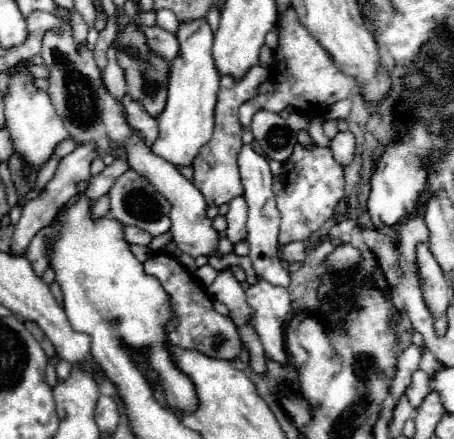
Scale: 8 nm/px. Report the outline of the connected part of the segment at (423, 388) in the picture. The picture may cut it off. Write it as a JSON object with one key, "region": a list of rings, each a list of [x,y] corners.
{"region":[[[421,368],[413,374],[413,378],[411,378],[411,384],[409,384],[409,388],[405,390],[405,396],[409,398],[409,404],[413,406],[413,408],[417,408],[423,400],[425,400],[425,396],[431,392],[431,380],[429,380],[429,374],[427,372],[423,372]]]}

